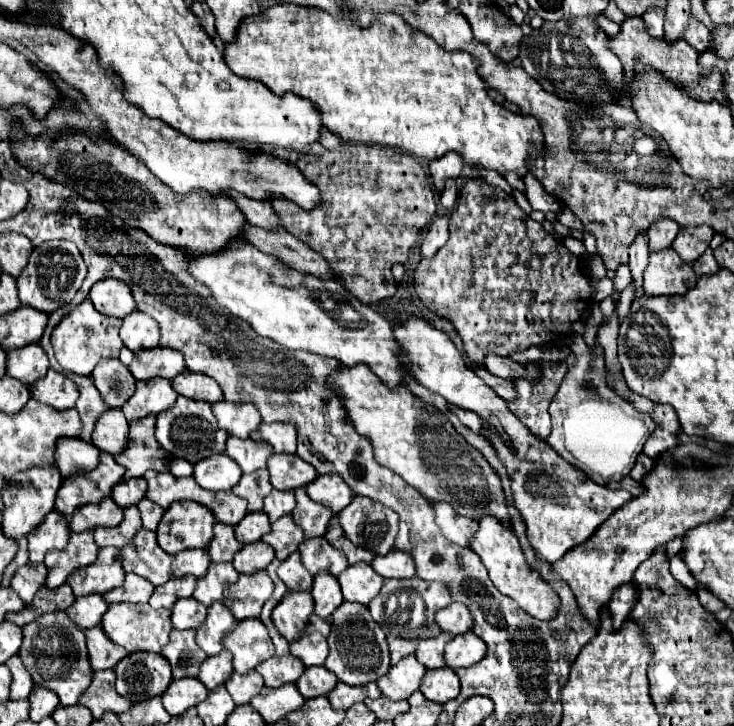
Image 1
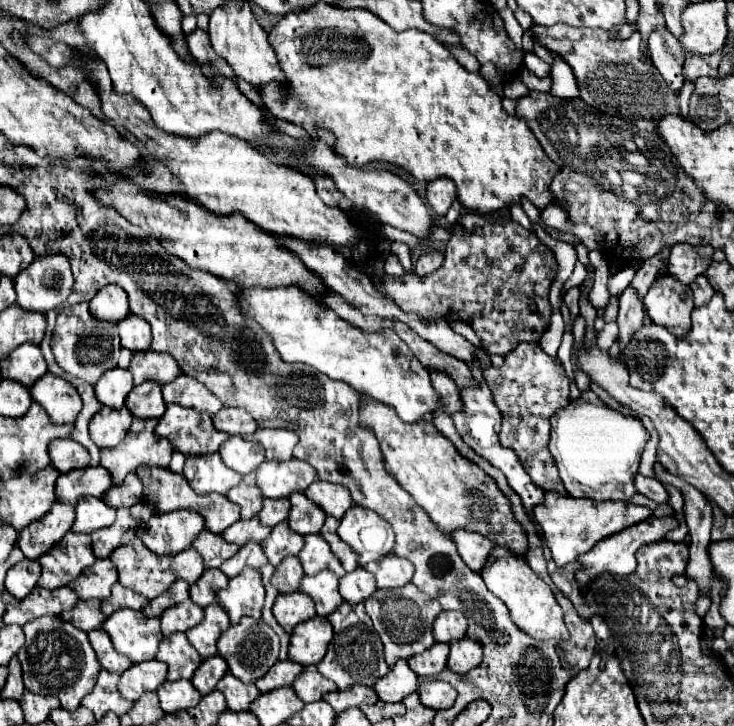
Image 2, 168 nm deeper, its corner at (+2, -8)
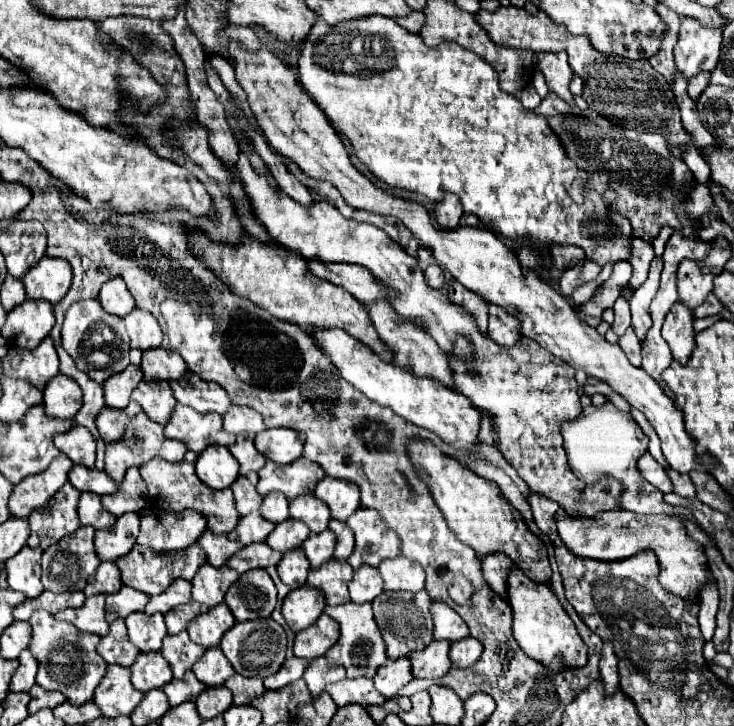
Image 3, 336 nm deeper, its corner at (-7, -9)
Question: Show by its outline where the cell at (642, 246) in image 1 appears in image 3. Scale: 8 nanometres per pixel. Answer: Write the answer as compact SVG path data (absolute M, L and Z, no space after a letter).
M632 327L620 337L618 345L622 347L622 351L626 353L626 357L630 359L630 363L632 363L634 367L640 367L640 365L642 365L642 355L640 355L642 347L640 347L640 341L638 341L638 337L634 335Z

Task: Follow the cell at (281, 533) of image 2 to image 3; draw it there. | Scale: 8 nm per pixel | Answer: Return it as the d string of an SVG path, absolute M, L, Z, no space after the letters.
M286 519L282 523L276 525L276 529L268 535L266 543L274 549L274 551L280 551L280 553L286 553L290 549L298 549L306 537L310 535L310 529L302 523L302 521L296 521L296 519Z

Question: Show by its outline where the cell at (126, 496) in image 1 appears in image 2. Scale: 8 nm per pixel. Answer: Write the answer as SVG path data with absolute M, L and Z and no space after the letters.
M129 474L123 484L111 486L103 494L103 502L107 506L111 506L111 508L131 508L133 504L143 500L141 492L143 492L143 486L141 486L139 476L137 474Z

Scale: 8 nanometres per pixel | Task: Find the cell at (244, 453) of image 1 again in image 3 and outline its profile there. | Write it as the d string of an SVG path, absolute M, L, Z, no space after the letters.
M238 435L236 443L228 447L228 451L236 457L240 465L240 475L250 471L260 471L266 463L264 455L254 447L254 435Z

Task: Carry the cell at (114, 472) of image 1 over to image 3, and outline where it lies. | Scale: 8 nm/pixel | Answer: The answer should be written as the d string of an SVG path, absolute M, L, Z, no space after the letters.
M72 467L68 479L78 491L90 491L96 495L110 495L116 491L116 483L104 471L88 467Z

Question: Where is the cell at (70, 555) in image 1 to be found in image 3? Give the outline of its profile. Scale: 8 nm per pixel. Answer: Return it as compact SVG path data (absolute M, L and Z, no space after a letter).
M78 527L74 535L66 535L66 539L58 541L50 549L44 551L42 563L42 585L44 589L66 593L66 591L82 591L90 575L94 575L100 559L94 551L94 527Z

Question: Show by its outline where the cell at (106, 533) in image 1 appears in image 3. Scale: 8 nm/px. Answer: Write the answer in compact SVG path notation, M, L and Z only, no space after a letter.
M126 513L116 519L114 527L96 531L94 545L98 557L102 561L116 561L118 557L126 555L126 551L130 551L130 547L136 545L138 525L140 517L136 513Z

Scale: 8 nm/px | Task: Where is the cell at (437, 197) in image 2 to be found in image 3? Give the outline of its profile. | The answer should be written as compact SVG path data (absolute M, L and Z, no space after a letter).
M446 193L444 201L434 205L436 227L442 227L442 231L452 231L452 229L456 229L460 217L462 217L462 205L460 205L458 197L454 197L454 195L448 195L448 193Z

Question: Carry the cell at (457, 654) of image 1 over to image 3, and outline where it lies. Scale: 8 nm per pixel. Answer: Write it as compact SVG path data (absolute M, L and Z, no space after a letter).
M466 637L462 641L454 641L450 647L450 659L458 667L472 667L482 655L482 643L474 637Z

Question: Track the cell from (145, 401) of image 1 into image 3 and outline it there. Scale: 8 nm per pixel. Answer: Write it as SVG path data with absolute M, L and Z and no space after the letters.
M142 381L132 391L132 399L142 405L144 413L150 419L154 419L156 423L162 423L162 425L166 425L166 421L170 419L170 413L174 411L174 405L176 405L174 393L170 391L170 383L166 383L166 381L154 381L154 383Z

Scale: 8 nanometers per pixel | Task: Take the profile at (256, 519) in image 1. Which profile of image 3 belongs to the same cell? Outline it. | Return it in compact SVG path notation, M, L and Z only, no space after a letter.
M258 511L240 517L240 523L234 531L228 533L230 541L240 541L242 545L250 545L256 541L266 541L266 535L270 535L270 531L274 529L274 523L262 519L262 515Z

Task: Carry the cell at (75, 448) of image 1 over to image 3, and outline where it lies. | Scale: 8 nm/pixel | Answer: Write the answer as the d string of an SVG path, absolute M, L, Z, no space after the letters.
M74 423L74 427L66 433L58 433L54 435L54 445L66 453L74 463L84 465L84 467L94 467L94 459L96 459L96 441L90 435L90 431L86 431L86 427L78 427Z

